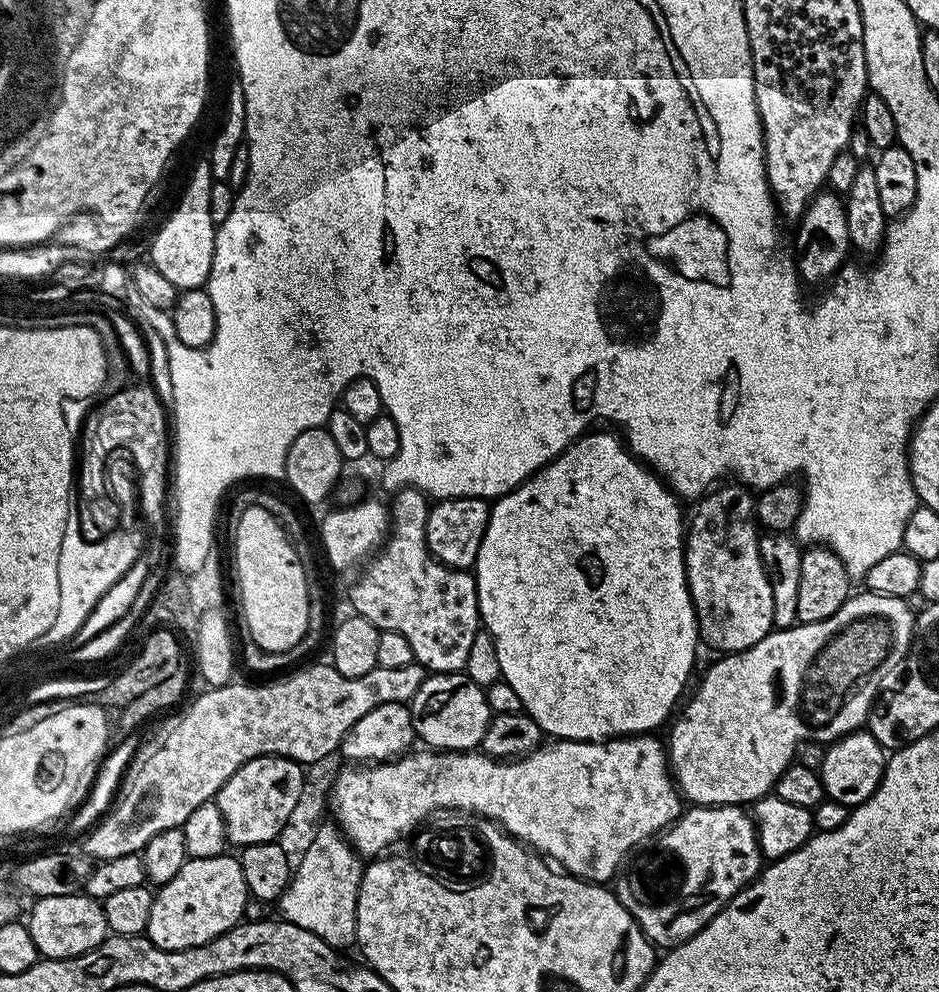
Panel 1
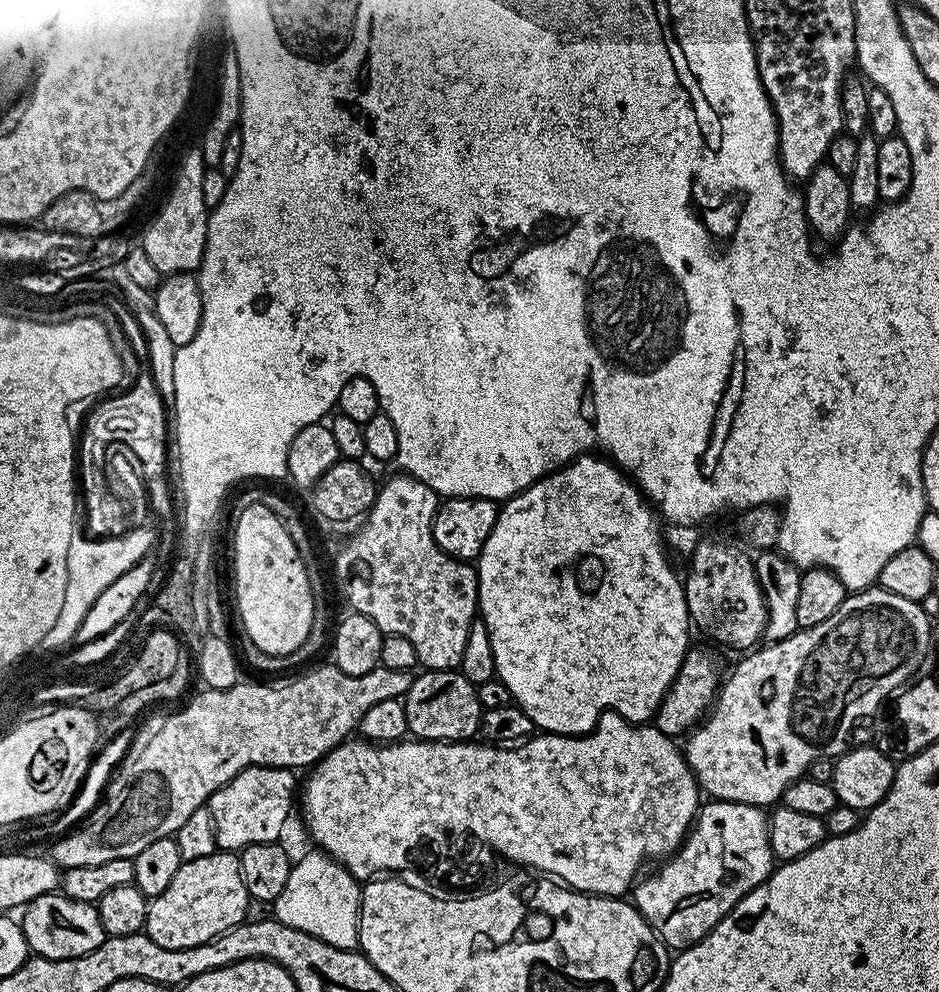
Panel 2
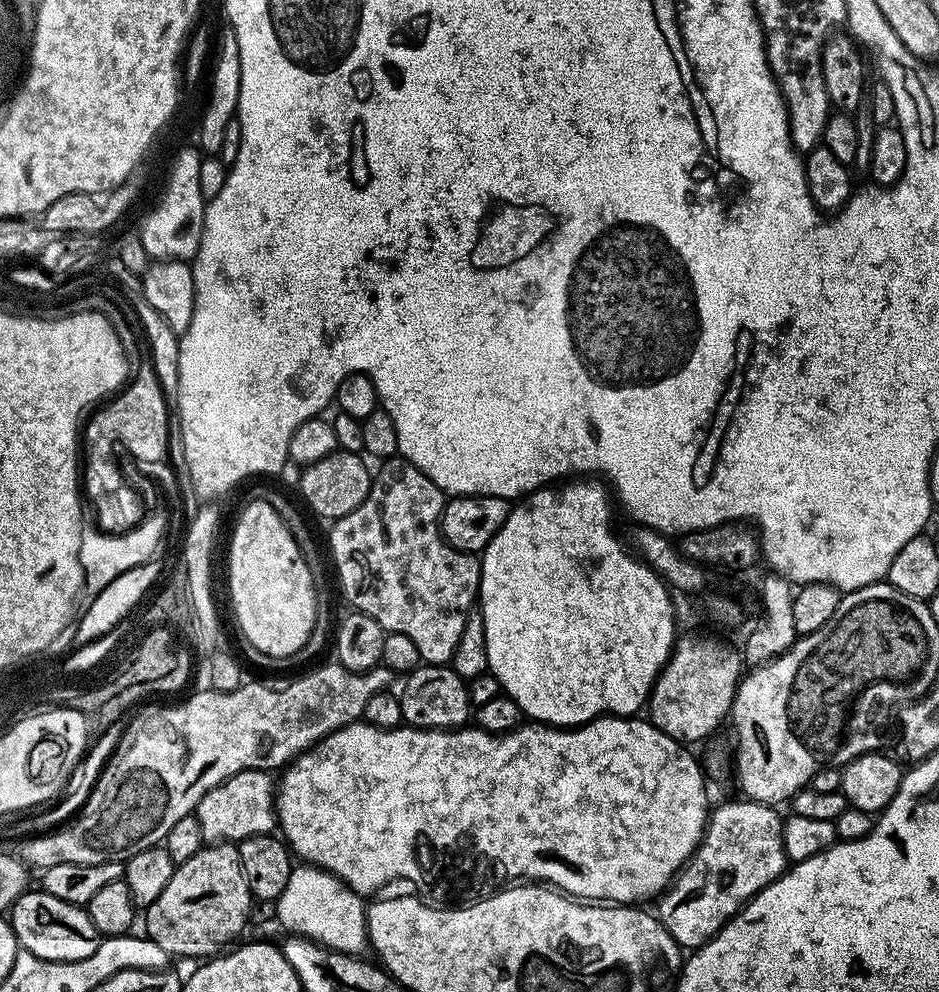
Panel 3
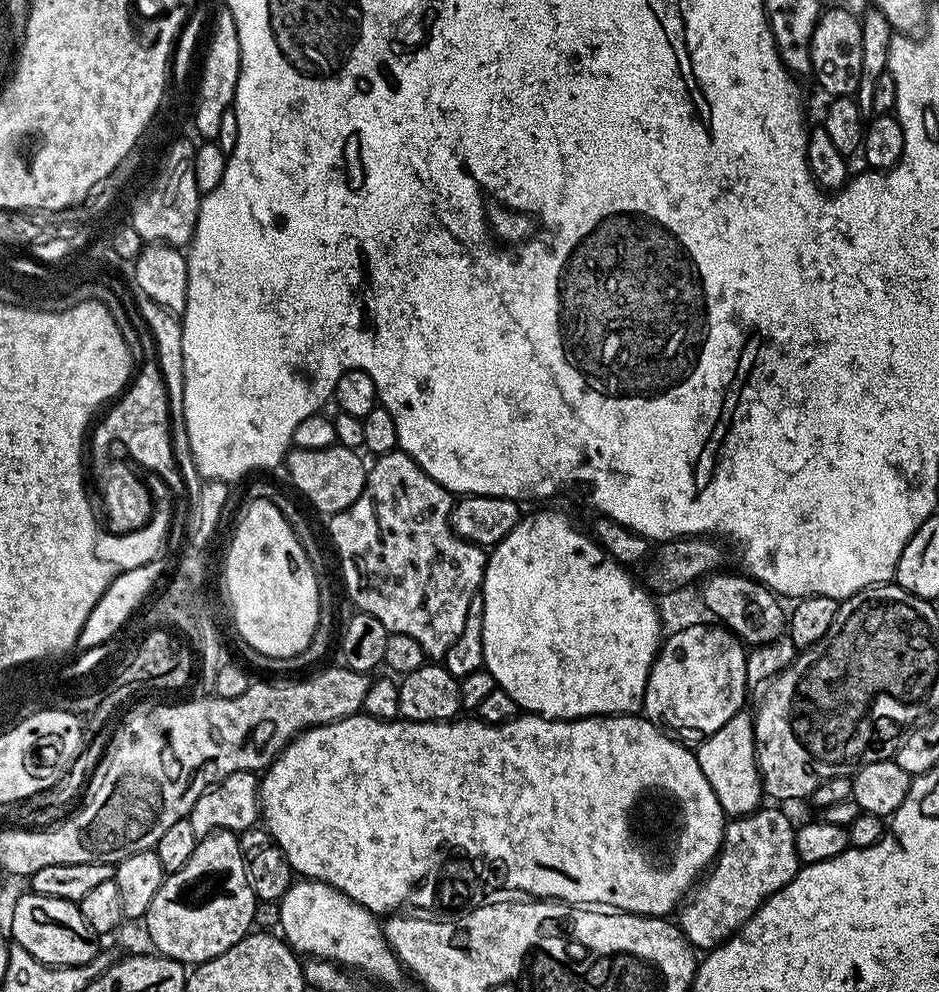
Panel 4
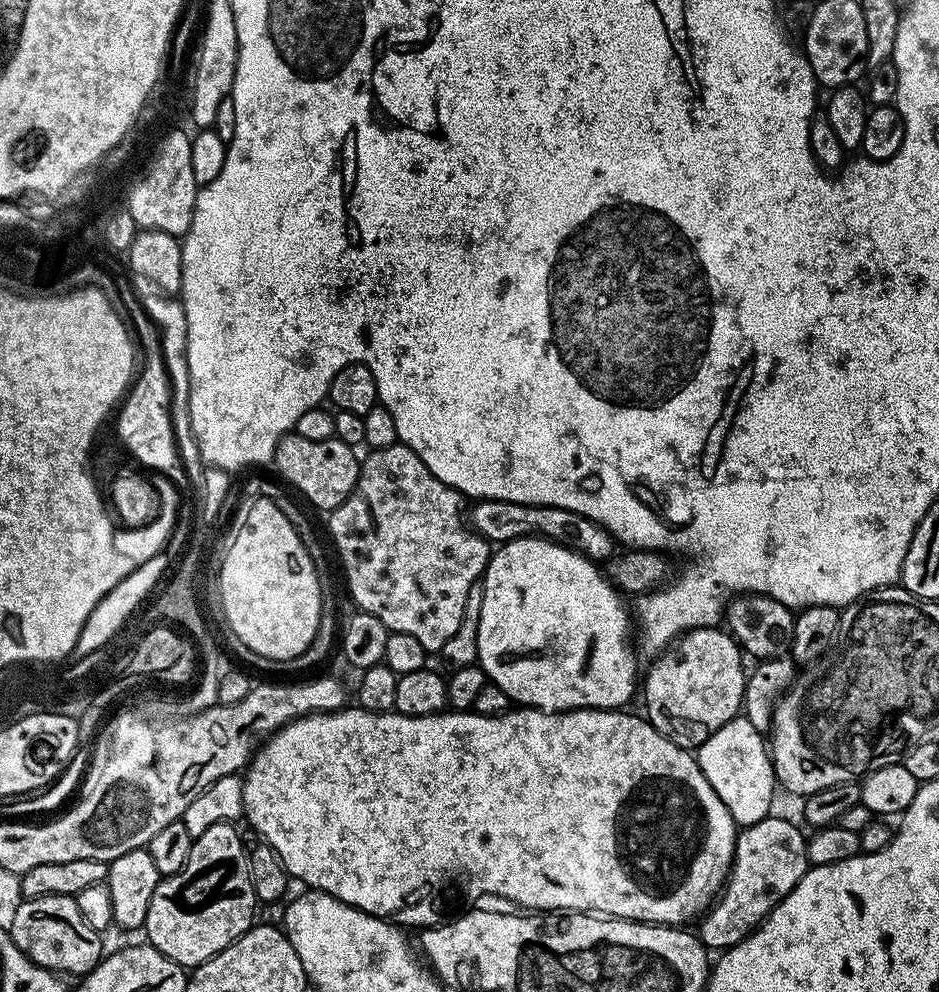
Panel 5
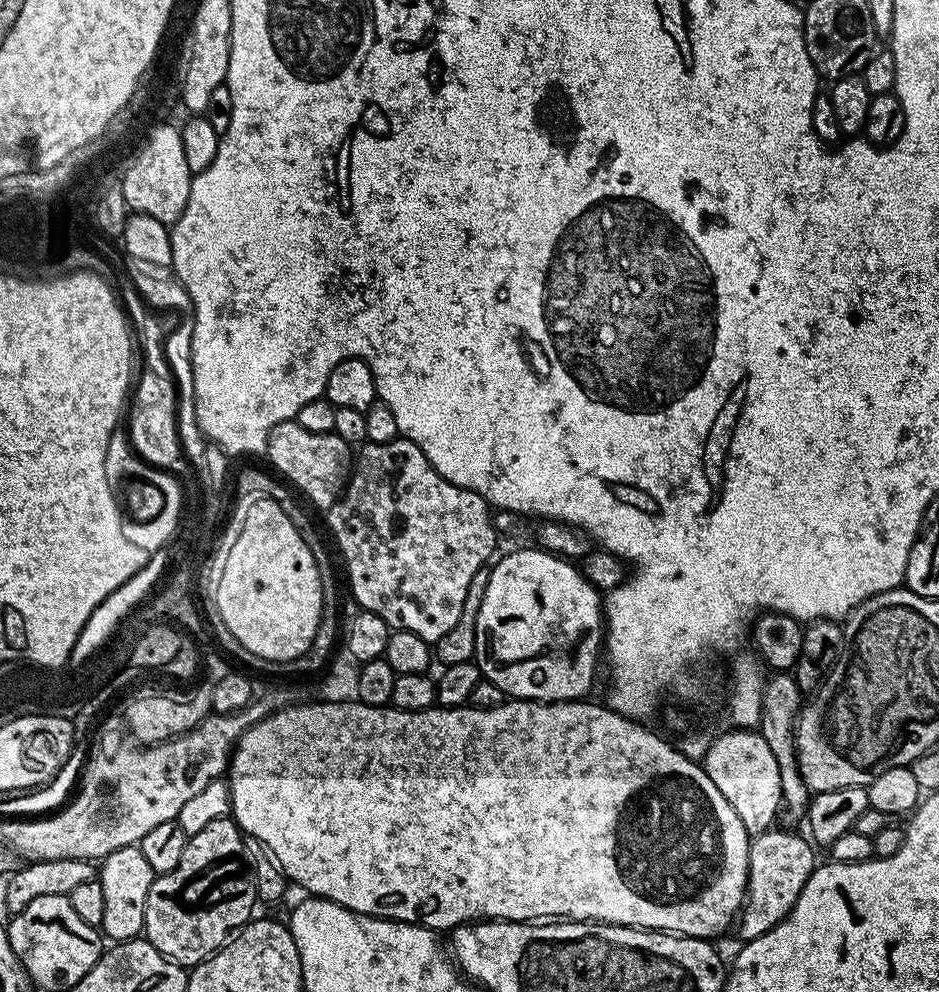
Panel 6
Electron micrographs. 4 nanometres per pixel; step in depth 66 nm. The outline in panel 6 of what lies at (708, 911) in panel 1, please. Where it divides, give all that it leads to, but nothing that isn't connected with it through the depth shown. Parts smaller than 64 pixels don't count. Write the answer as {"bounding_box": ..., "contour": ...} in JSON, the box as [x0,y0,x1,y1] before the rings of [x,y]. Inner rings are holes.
{"bounding_box":[734,826,818,942],"contour":[[[779,826],[761,836],[751,837],[748,846],[748,889],[744,891],[744,902],[740,905],[738,919],[734,924],[734,932],[741,936],[741,941],[747,942],[774,930],[774,926],[778,926],[778,922],[782,922],[790,914],[794,902],[798,902],[802,886],[806,886],[810,874],[818,866],[817,849],[804,836],[803,838],[796,832],[783,832]]]}

